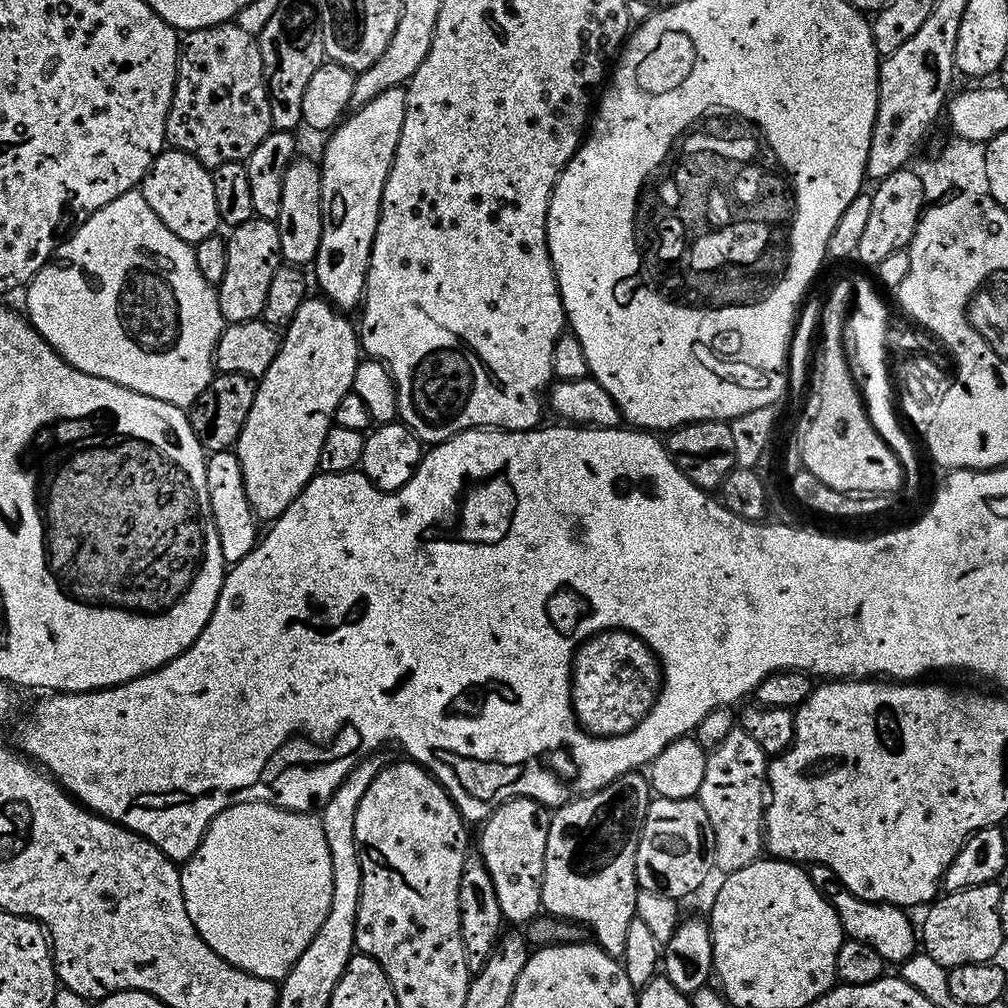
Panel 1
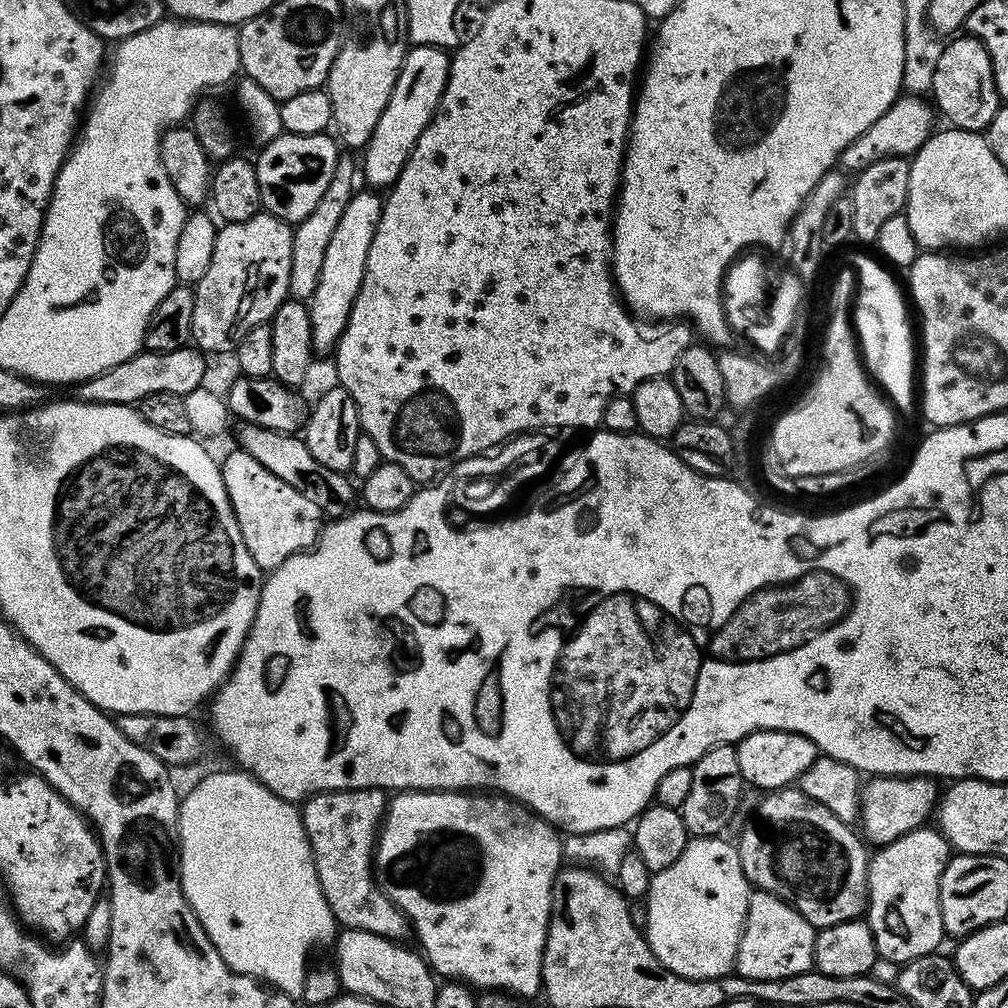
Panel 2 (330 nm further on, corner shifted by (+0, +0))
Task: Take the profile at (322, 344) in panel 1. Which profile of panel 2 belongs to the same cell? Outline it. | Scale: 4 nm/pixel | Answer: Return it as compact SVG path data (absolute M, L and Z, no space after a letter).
M376 190L367 191L353 192L342 219L334 229L334 235L326 245L322 274L318 277L318 288L314 290L308 309L312 323L312 347L317 353L331 353L340 341L342 330L350 318L350 310L362 286L362 278L366 274L370 242L374 242L374 230L378 230L378 218L384 209L381 193Z

